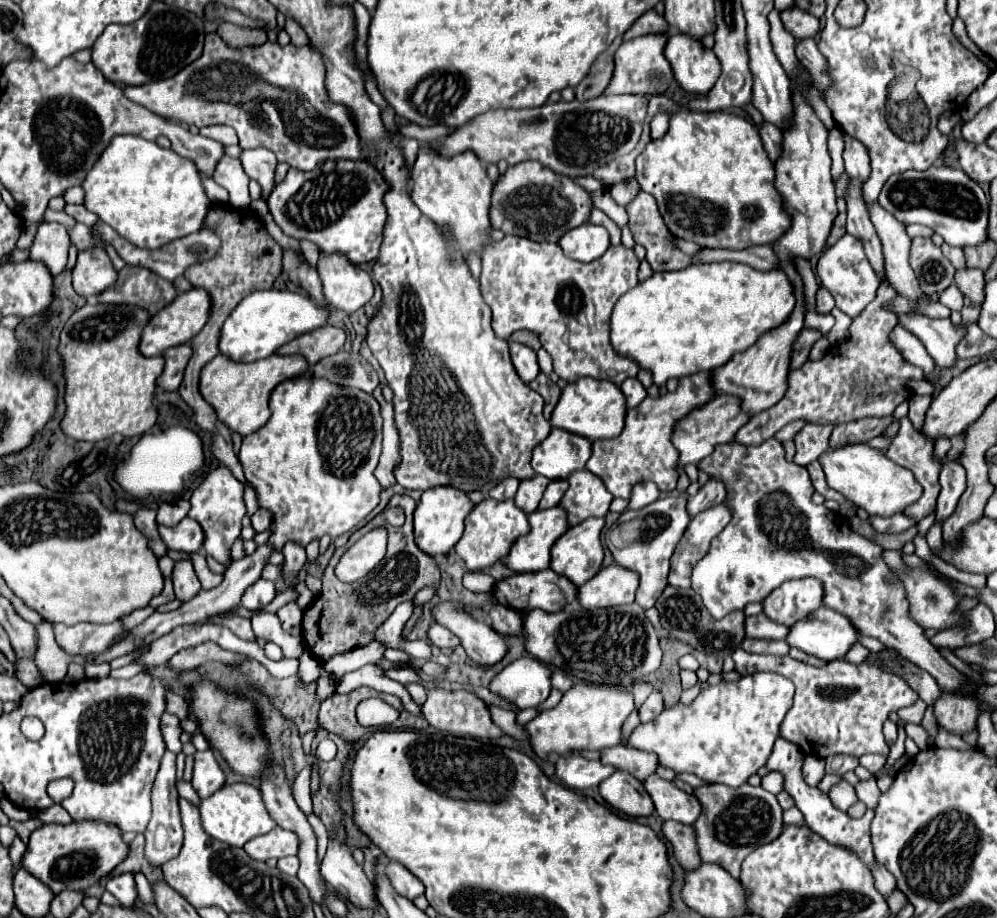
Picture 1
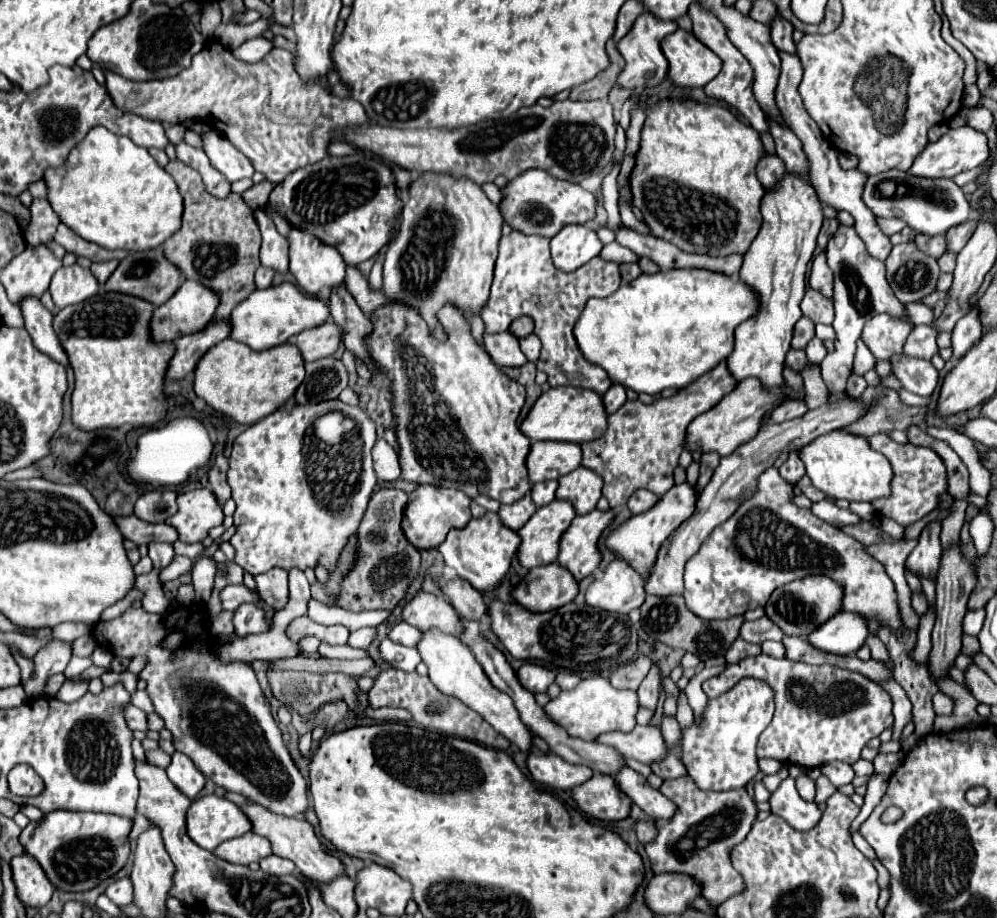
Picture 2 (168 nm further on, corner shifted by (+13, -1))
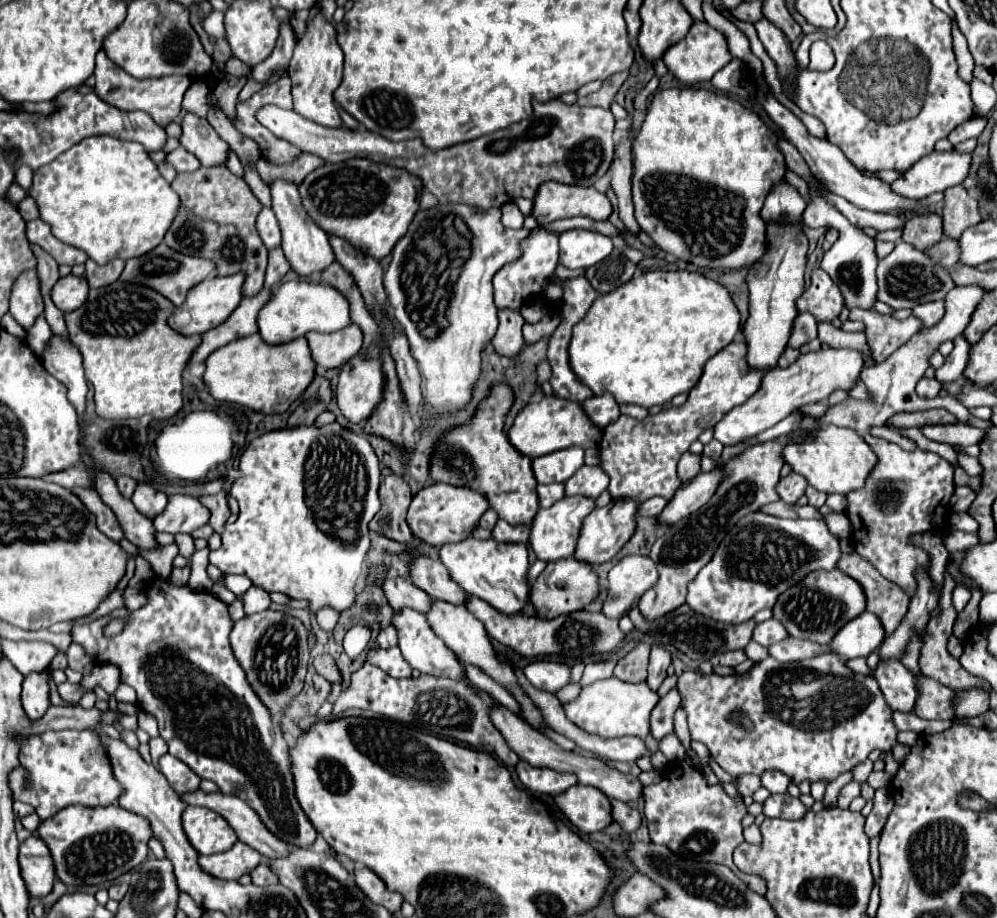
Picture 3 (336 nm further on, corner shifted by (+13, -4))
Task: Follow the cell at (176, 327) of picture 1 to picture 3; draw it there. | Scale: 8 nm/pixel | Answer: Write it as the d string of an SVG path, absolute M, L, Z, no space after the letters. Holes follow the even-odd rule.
M234 274L234 276L216 276L216 278L206 278L204 282L200 282L198 286L194 286L186 298L186 302L176 308L176 312L170 316L168 324L180 332L180 334L204 334L208 330L212 330L214 326L222 324L234 310L236 306L240 304L242 300L242 280L246 276L240 274ZM182 310L184 310L184 316L182 316Z

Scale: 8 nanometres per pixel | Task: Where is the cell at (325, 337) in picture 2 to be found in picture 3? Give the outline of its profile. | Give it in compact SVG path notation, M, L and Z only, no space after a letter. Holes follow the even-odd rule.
M350 324L344 330L332 332L332 334L308 332L306 338L312 350L314 362L324 370L342 366L346 360L350 360L360 352L364 342L362 330L356 324Z

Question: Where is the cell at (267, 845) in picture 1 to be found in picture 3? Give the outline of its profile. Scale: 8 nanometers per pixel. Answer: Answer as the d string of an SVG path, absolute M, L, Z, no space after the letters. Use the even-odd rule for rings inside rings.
M236 842L230 850L212 856L198 856L198 866L214 878L220 880L238 880L244 874L250 874L254 866L262 862L260 852L248 848L242 842Z

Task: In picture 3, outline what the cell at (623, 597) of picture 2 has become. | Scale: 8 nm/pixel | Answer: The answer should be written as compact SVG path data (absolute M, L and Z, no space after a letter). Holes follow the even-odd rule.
M624 556L618 568L608 576L608 598L602 612L610 618L622 618L638 604L642 594L658 582L656 564L648 556Z

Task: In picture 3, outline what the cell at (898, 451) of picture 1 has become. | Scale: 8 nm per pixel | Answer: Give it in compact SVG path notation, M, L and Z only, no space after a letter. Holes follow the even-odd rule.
M864 434L866 444L878 456L874 472L858 492L846 496L846 516L852 524L852 544L886 580L898 584L910 598L918 582L916 572L930 568L930 554L912 544L912 534L944 528L950 512L950 496L954 494L954 468L950 462L926 450L902 450L898 444Z

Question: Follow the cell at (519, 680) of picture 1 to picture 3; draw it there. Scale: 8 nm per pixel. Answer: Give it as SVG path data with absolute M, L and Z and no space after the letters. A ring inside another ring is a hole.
M536 660L524 668L526 678L532 686L546 692L558 692L570 682L570 666L552 660Z

